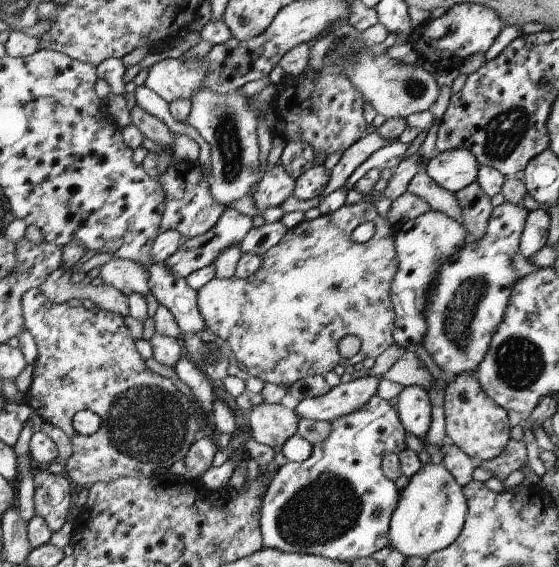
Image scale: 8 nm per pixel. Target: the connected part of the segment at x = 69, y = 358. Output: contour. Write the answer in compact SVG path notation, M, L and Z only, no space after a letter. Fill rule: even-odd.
M35 287L22 299L22 315L25 329L33 335L38 348L33 381L24 402L37 412L43 422L61 428L73 443L74 454L64 465L64 473L73 485L88 488L98 482L123 477L148 477L161 468L168 470L188 454L197 438L195 430L199 432L199 422L195 424L195 408L170 378L163 378L145 366L145 360L135 350L133 338L125 328L122 314L97 306L88 309L83 300L76 298L63 303L51 302ZM80 410L92 410L101 416L102 425L95 434L81 436L75 432L73 417Z

